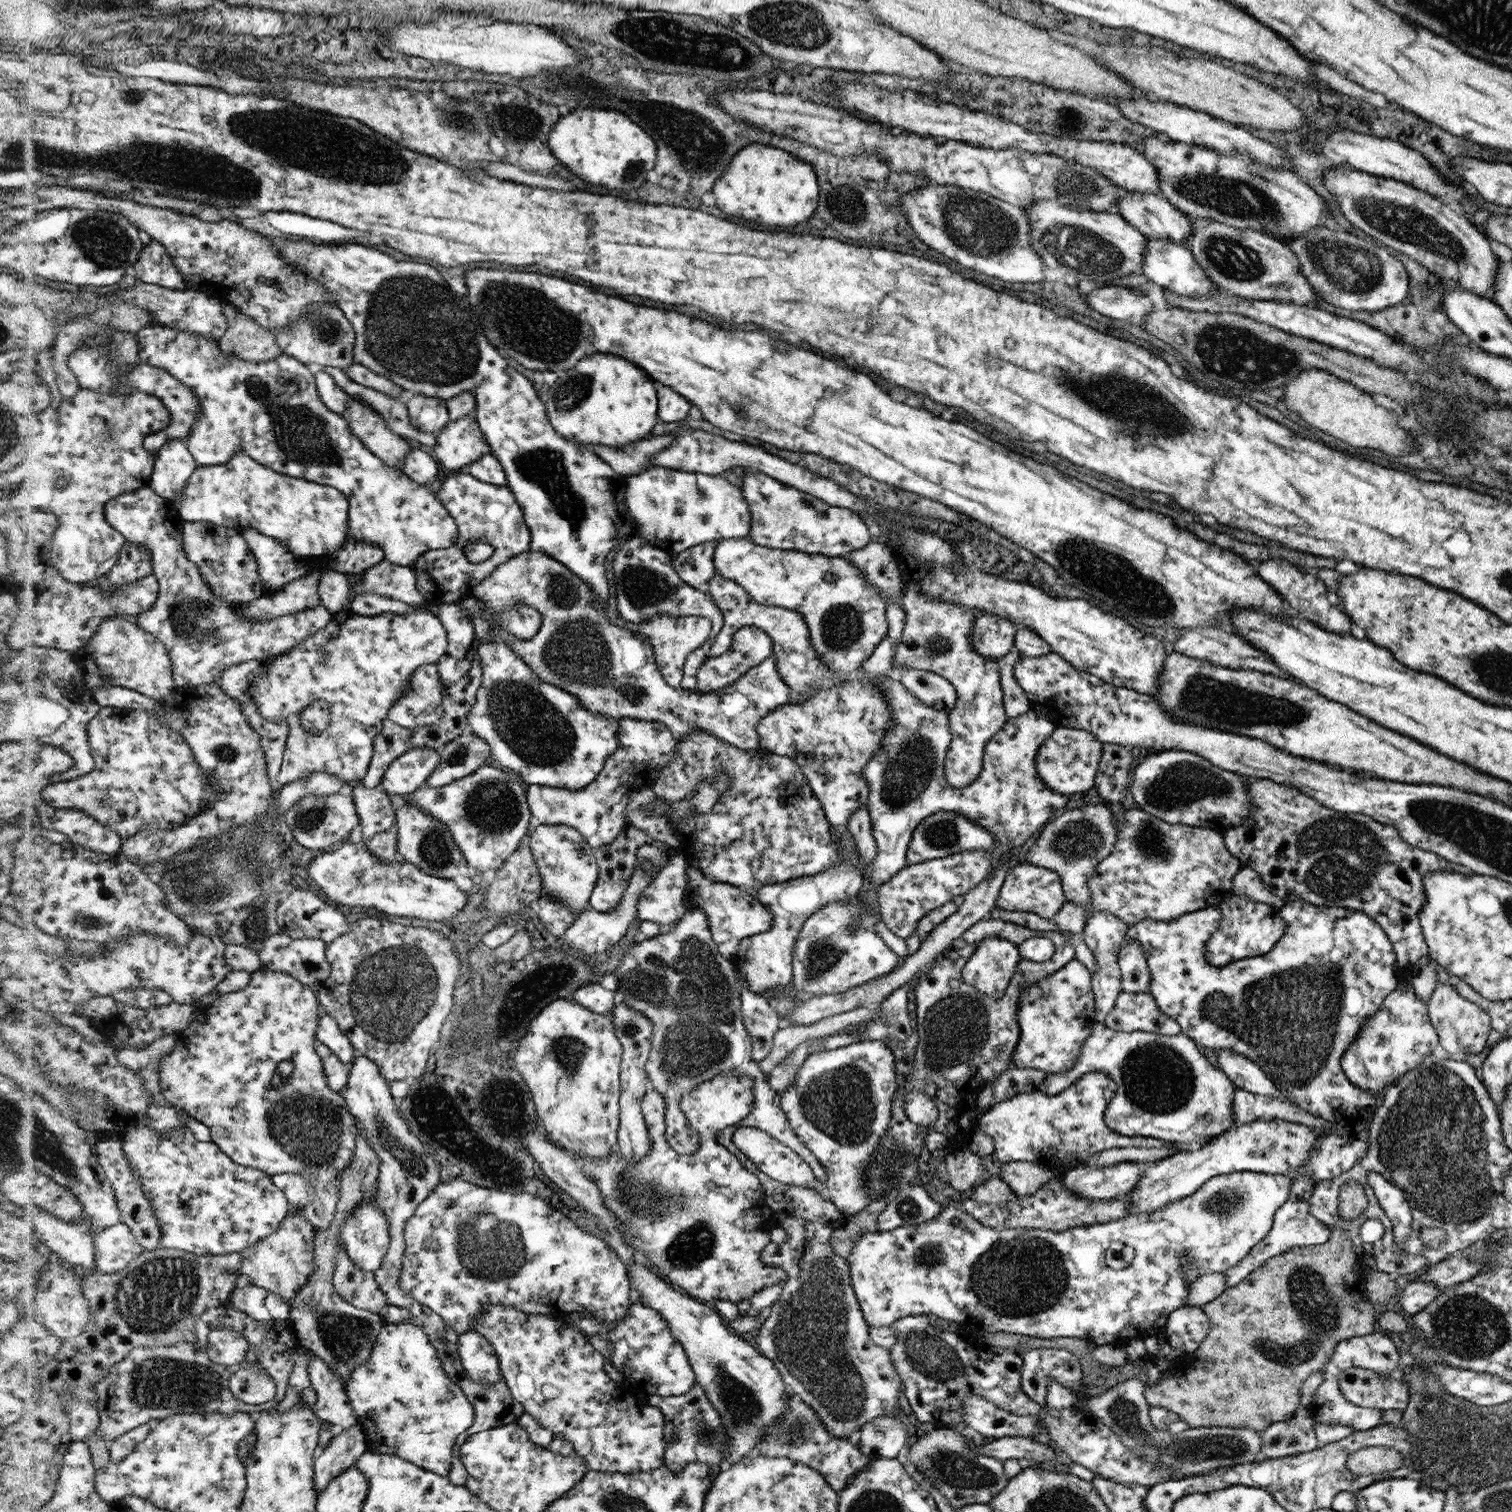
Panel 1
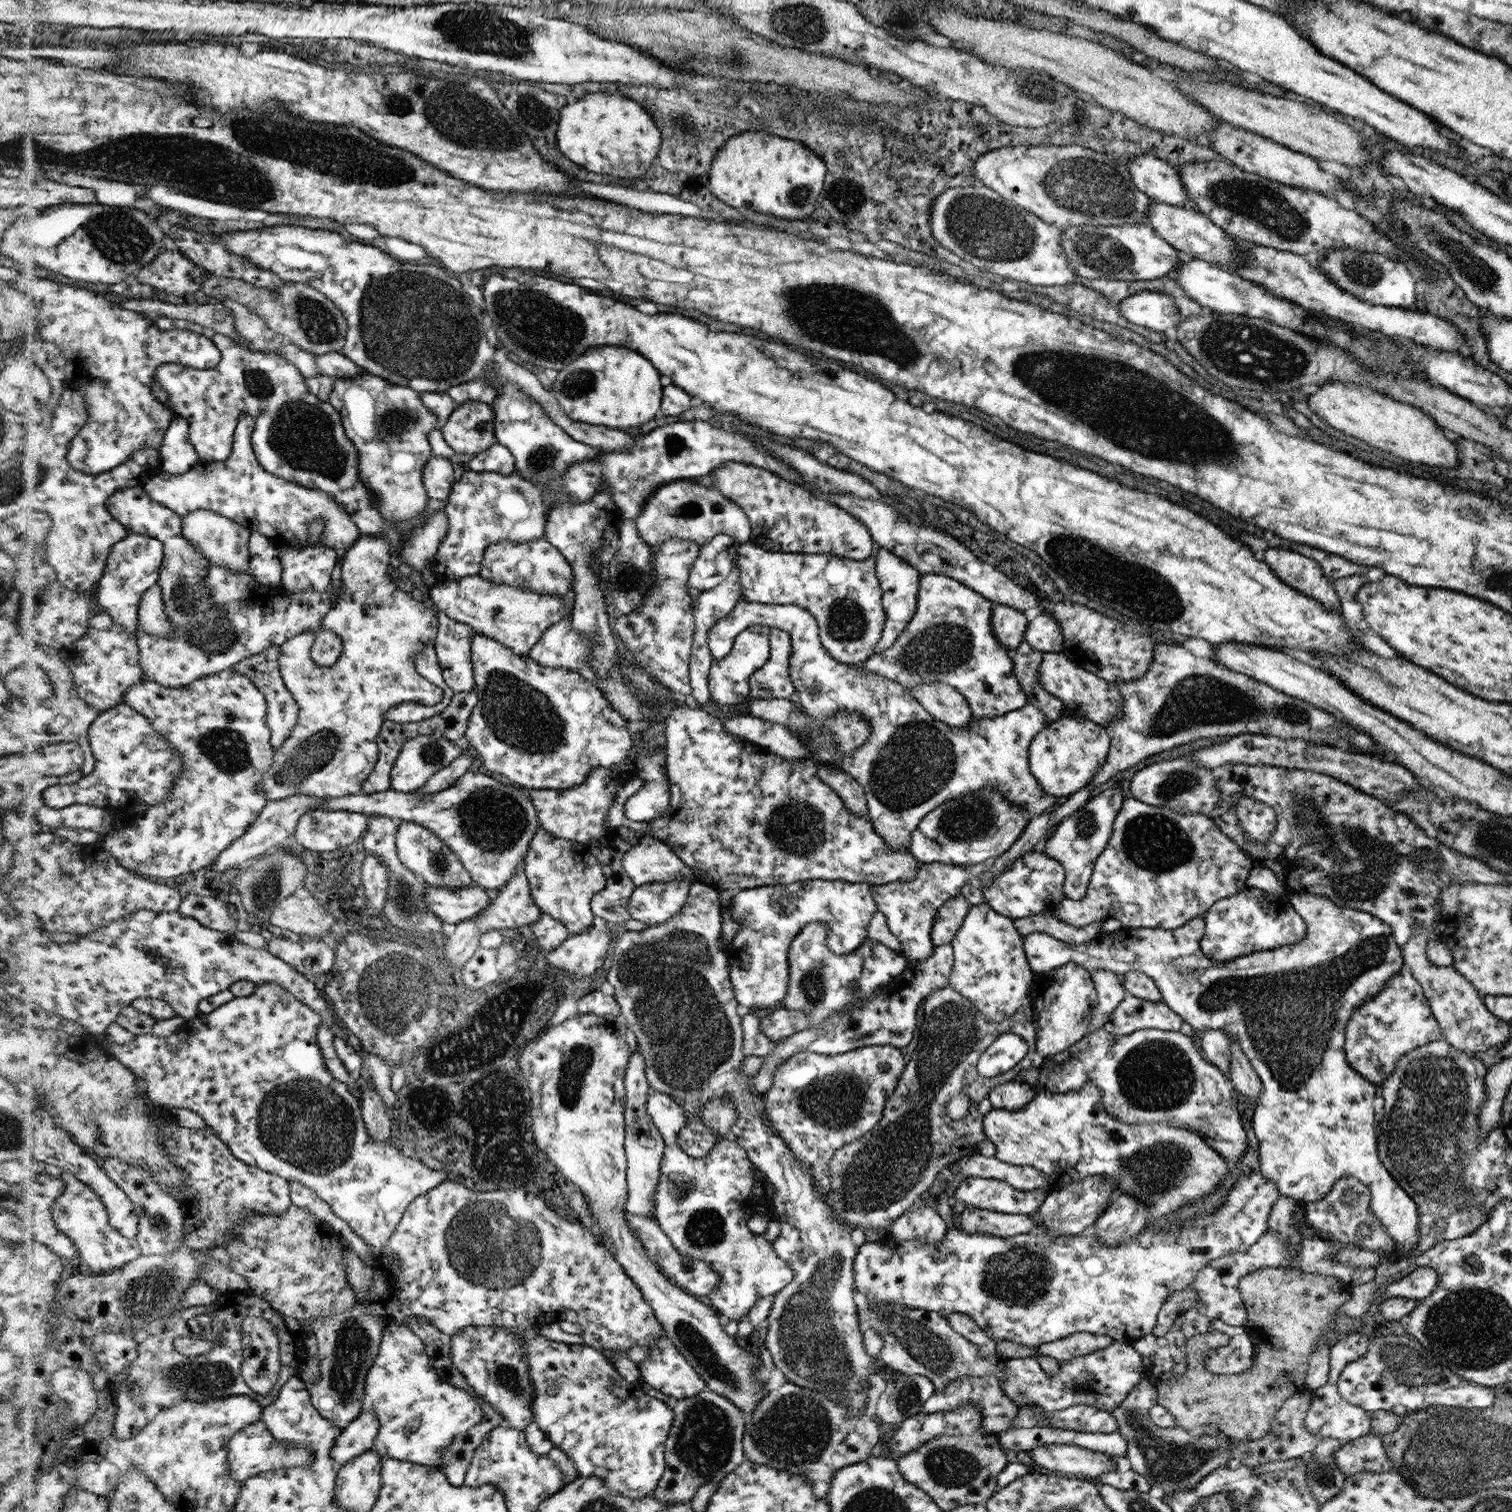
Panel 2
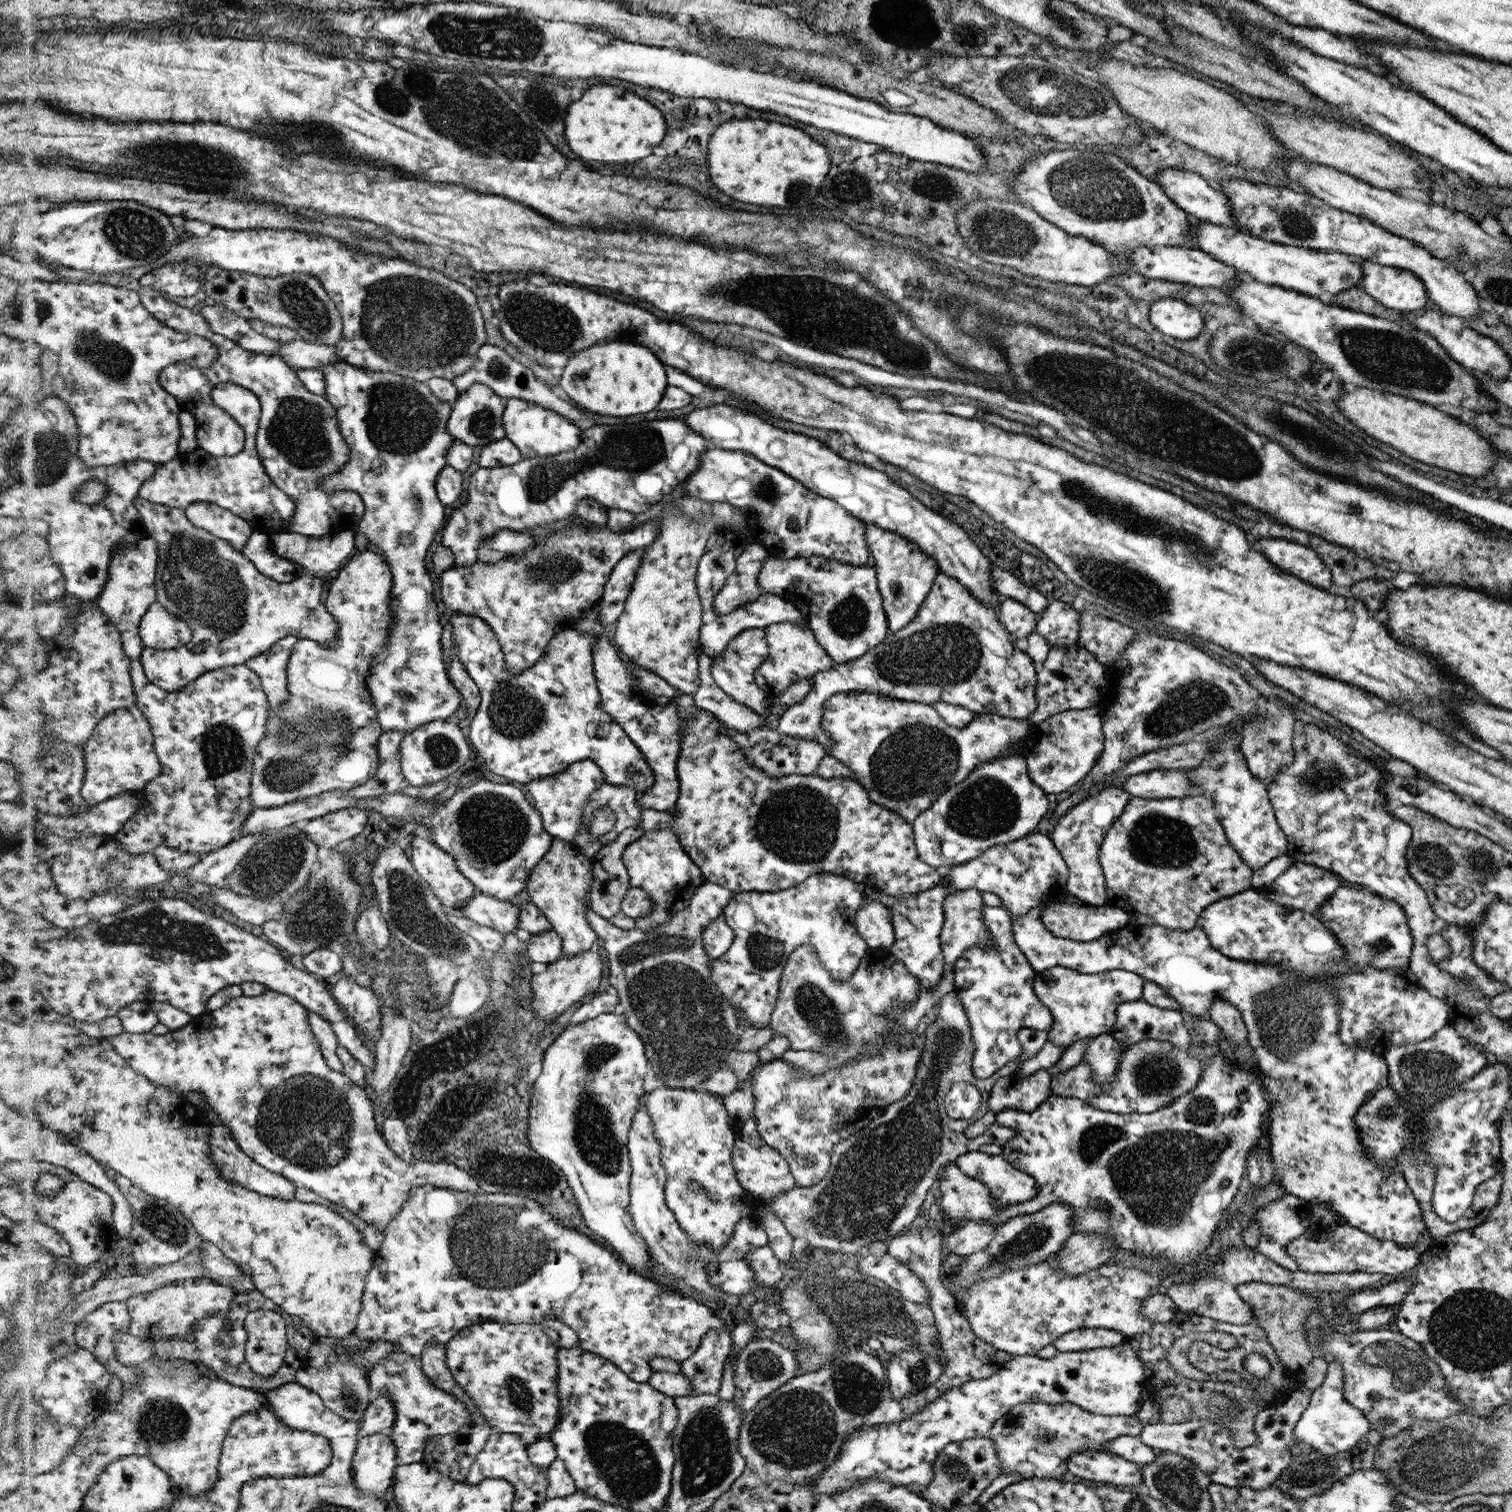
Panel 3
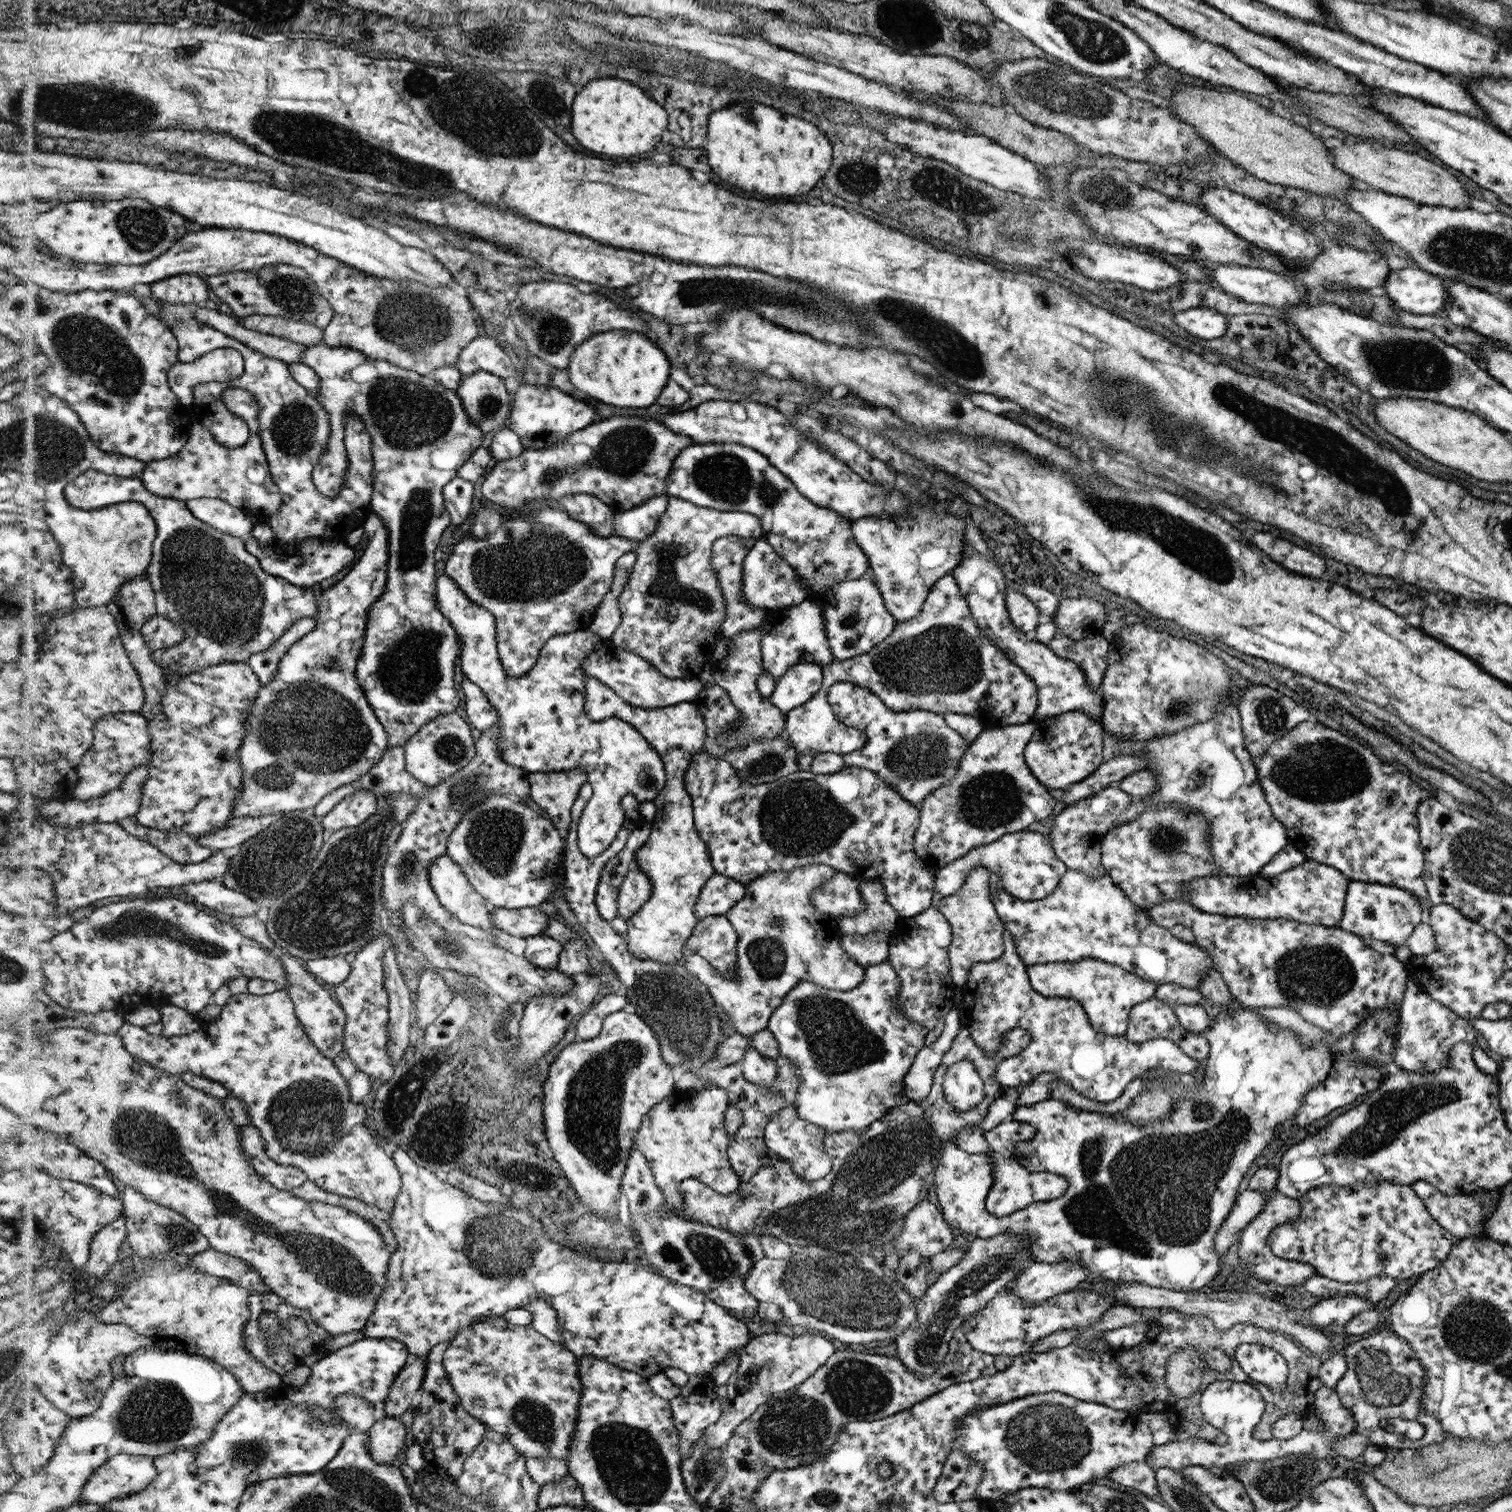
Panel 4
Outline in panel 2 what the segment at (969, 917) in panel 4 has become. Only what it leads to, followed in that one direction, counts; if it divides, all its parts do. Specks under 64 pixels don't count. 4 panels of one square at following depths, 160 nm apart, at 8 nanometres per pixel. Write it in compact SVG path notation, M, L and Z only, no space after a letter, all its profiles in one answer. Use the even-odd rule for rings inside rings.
M959 894L938 908L934 924L930 928L930 940L935 947L947 943L951 944L951 940L965 920L970 906L971 904Z

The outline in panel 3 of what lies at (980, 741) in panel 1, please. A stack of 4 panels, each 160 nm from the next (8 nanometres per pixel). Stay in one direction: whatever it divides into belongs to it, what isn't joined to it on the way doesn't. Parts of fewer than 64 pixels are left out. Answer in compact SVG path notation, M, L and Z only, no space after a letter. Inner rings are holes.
M946 573L935 575L930 593L923 600L918 614L895 633L889 633L877 647L870 648L858 659L834 665L831 669L816 672L811 676L813 688L798 703L778 710L773 720L777 733L793 739L813 741L824 747L833 743L822 724L823 704L837 690L875 693L897 700L935 704L939 701L970 710L975 715L995 713L1002 717L1020 719L1035 710L1035 666L1027 654L1014 647L1014 638L1007 633L997 613L975 600L964 585Z

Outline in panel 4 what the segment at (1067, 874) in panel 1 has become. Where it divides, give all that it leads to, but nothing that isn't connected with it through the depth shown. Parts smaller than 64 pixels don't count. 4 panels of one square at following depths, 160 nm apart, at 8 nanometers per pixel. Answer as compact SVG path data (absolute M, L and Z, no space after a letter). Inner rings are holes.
M1111 784L1095 795L1064 806L1055 816L1051 831L1046 837L1049 839L1048 846L1051 848L1051 853L1060 860L1065 869L1085 873L1092 878L1103 874L1100 852L1102 838L1127 810L1130 800L1130 795L1123 792L1116 784Z

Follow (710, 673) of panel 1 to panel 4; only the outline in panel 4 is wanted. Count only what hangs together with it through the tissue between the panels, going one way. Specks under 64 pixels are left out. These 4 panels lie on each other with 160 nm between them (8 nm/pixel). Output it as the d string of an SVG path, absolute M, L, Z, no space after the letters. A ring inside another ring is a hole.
M759 629L737 632L730 638L730 655L725 660L711 664L714 684L720 686L727 693L729 700L740 710L742 718L717 737L720 745L726 749L745 747L751 741L765 742L769 739L778 739L781 730L785 728L785 713L770 703L767 697L758 692L757 680L766 671L762 664L761 633Z

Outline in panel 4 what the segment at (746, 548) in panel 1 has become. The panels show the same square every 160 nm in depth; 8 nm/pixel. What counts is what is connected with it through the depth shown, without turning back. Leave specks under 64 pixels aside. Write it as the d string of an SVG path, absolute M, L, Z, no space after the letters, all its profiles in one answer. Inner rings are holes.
M865 574L855 580L833 583L829 592L807 590L806 599L818 602L826 614L827 639L836 661L848 660L869 652L877 643L890 636L897 624L886 609L874 581Z

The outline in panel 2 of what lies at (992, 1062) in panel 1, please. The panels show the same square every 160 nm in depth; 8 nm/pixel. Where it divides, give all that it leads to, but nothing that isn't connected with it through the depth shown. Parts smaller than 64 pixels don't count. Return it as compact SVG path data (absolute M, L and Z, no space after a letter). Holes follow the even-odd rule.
M1044 911L1030 917L1014 919L1012 923L1020 937L1034 932L1047 933L1049 936L1066 941L1067 944L1073 946L1087 943L1099 936L1098 932L1101 931L1106 920L1098 920L1093 924L1077 928L1073 924L1067 924L1061 917L1054 916L1052 911L1047 911L1047 913ZM949 984L929 992L923 1001L923 1021L918 1031L916 1046L906 1064L906 1070L902 1073L898 1087L886 1101L882 1118L866 1136L835 1151L829 1162L830 1190L820 1196L831 1207L835 1219L839 1219L840 1223L845 1223L850 1230L885 1228L887 1233L889 1222L903 1216L903 1212L907 1212L913 1206L915 1198L929 1188L935 1174L943 1172L945 1164L974 1154L977 1143L987 1139L981 1126L983 1115L975 1111L977 1104L987 1096L991 1088L1012 1080L1019 1070L1037 1069L1043 1062L1042 1056L1035 1048L1035 1031L1035 1025L1031 1024L1027 1017L1019 1011L1004 1016L999 1022L987 1021L983 1013L975 1008L968 998L952 989ZM1005 1032L1017 1035L1027 1044L1026 1055L1015 1064L1015 1072L1001 1073L994 1078L979 1076L977 1062L981 1058L982 1052ZM959 1092L965 1092L972 1105L969 1115L963 1116L959 1120L953 1120L947 1117L945 1105L949 1103L951 1097Z

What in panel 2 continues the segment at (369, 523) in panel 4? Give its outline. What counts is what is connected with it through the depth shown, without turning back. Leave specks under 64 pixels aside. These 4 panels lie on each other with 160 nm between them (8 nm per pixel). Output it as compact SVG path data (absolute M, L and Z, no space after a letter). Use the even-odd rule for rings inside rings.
M359 536L355 539L349 547L340 553L340 580L343 582L341 585L341 594L339 594L335 607L327 612L324 620L324 626L335 633L337 637L342 640L342 653L337 658L337 661L329 667L319 667L313 663L311 658L311 639L307 636L297 636L291 638L279 646L279 674L285 688L293 697L295 704L298 708L298 715L293 729L289 731L287 739L280 746L279 750L273 752L273 762L271 768L266 772L264 778L264 789L266 790L267 798L270 800L286 799L291 795L307 795L307 796L349 796L361 792L362 784L369 776L370 772L374 770L374 764L378 760L378 745L377 737L381 731L382 724L385 722L386 712L399 703L419 703L423 705L437 704L442 697L442 690L431 684L431 681L425 680L417 670L414 669L414 656L415 653L421 651L424 646L434 644L434 640L438 635L438 620L433 616L433 612L429 608L425 608L423 604L413 600L408 589L402 586L398 578L391 578L387 576L387 568L389 562L389 552L387 541L382 538L374 538L373 536Z

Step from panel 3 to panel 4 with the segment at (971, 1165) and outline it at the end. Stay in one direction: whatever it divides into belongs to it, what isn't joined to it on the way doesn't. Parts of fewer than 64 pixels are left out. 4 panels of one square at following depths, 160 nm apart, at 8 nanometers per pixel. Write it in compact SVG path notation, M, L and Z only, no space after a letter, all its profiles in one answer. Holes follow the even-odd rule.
M993 1154L990 1160L990 1169L992 1181L985 1200L986 1209L995 1217L1006 1218L1013 1212L1026 1208L1029 1204L1057 1199L1069 1187L1065 1176L1051 1172L1031 1172L1029 1169L1023 1168L1013 1158L1008 1159L997 1154Z

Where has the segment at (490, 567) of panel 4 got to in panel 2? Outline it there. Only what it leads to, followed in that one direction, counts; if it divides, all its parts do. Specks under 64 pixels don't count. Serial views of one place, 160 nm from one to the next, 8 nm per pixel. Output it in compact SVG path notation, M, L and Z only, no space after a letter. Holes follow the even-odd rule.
M679 479L655 487L645 498L634 523L638 536L652 549L669 537L694 540L699 545L709 542L716 534L729 535L739 543L750 538L750 524L746 514L705 480L696 483L695 480ZM478 574L458 580L439 580L429 589L429 600L437 611L441 610L451 620L469 625L474 634L491 637L491 640L506 645L515 656L528 656L550 627L567 618L575 602L573 588L567 589L563 596L539 595L529 589L521 589L521 586L495 584Z

